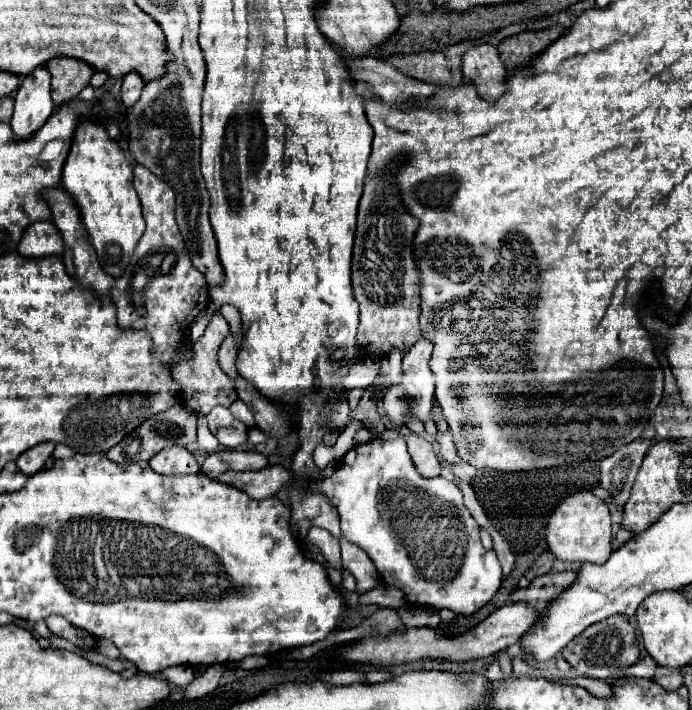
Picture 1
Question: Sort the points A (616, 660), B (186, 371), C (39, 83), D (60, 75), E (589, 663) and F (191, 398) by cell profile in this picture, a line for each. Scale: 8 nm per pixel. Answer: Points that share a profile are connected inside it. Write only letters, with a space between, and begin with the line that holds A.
A E
B F
C
D

